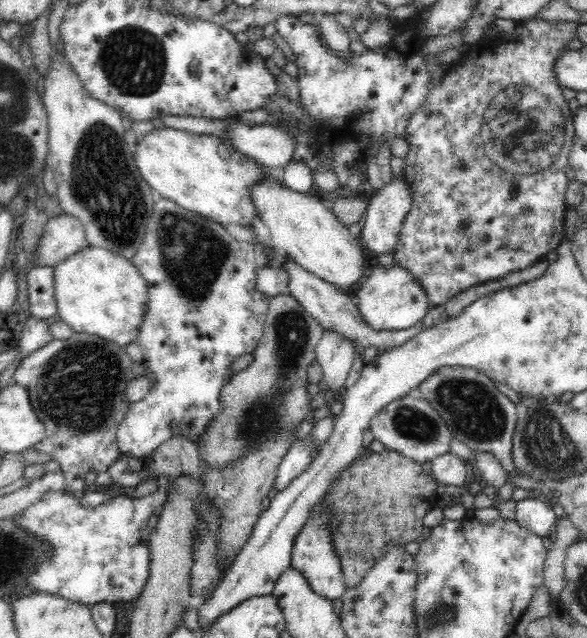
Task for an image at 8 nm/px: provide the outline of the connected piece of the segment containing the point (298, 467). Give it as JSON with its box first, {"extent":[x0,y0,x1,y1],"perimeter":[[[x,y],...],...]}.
{"extent":[272,435,314,493],"perimeter":[[[306,435],[303,440],[296,441],[289,445],[284,458],[276,468],[276,476],[272,484],[272,488],[277,493],[282,492],[288,485],[296,480],[310,464],[310,456],[314,454],[314,445],[312,445],[312,437]]]}

